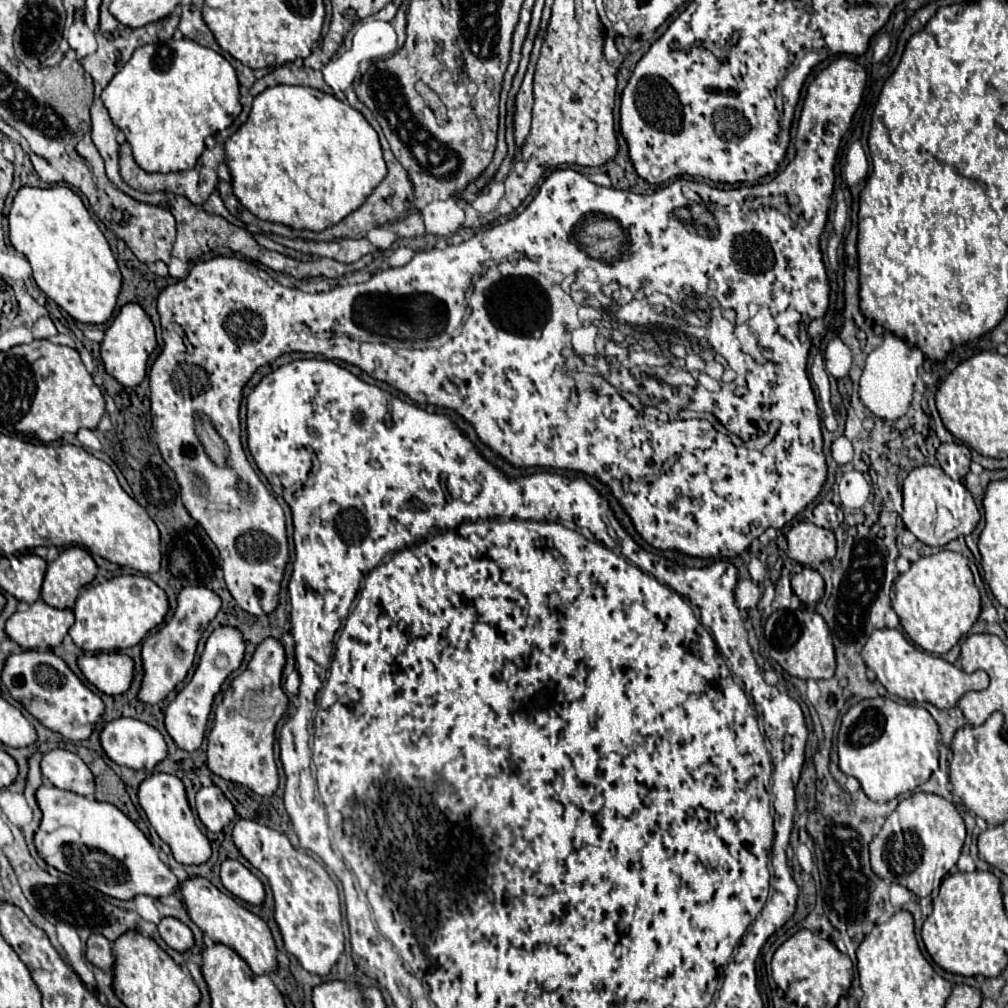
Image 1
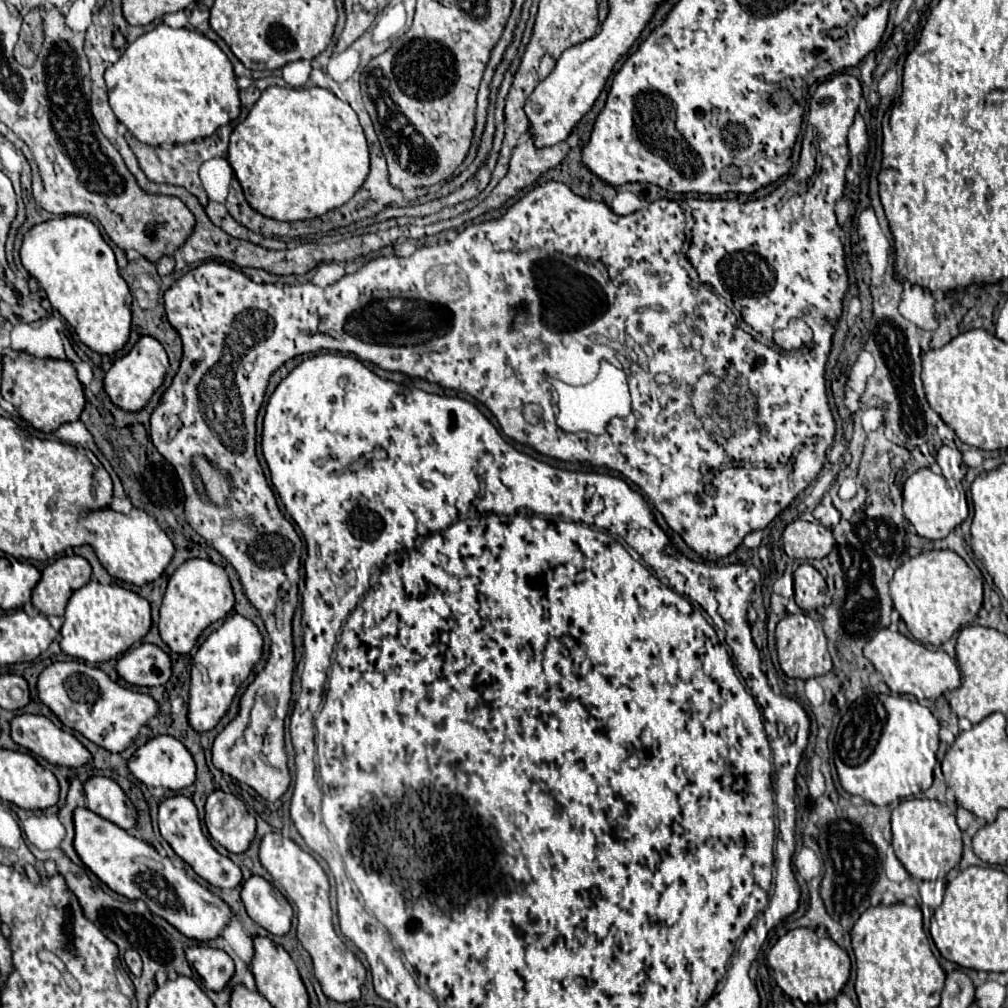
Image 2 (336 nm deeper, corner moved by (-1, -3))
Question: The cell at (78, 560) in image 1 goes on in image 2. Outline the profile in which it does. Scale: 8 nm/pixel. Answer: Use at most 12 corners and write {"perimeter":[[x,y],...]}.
{"perimeter":[[61,556],[33,588],[33,606],[63,616],[91,578],[83,556]]}

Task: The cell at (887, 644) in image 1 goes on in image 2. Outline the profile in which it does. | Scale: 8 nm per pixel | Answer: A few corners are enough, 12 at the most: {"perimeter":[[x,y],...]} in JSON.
{"perimeter":[[883,628],[865,658],[895,694],[937,698],[961,686],[957,664]]}

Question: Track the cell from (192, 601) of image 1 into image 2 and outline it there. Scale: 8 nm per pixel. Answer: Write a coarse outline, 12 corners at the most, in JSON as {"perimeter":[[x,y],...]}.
{"perimeter":[[185,560],[169,578],[159,632],[177,654],[225,618],[223,566]]}

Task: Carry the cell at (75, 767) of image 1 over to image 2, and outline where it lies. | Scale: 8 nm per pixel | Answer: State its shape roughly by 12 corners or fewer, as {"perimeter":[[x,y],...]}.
{"perimeter":[[115,780],[85,782],[91,812],[123,830],[137,826],[137,810]]}

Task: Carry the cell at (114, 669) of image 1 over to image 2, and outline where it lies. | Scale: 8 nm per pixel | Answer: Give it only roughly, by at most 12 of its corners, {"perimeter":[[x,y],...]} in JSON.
{"perimeter":[[143,642],[119,658],[117,672],[133,686],[161,686],[171,656]]}

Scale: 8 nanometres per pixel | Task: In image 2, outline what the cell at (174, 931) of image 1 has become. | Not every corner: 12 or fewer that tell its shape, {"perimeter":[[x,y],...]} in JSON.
{"perimeter":[[189,948],[189,966],[203,986],[221,992],[235,974],[229,954]]}

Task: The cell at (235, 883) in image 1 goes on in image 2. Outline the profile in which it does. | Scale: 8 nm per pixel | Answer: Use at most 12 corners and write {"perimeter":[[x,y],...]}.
{"perimeter":[[265,878],[241,888],[249,918],[269,934],[289,932],[293,908]]}

